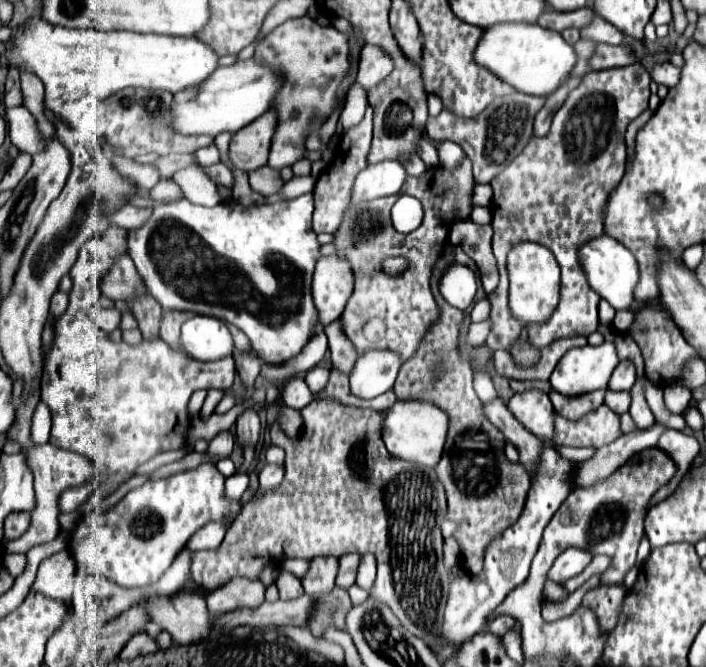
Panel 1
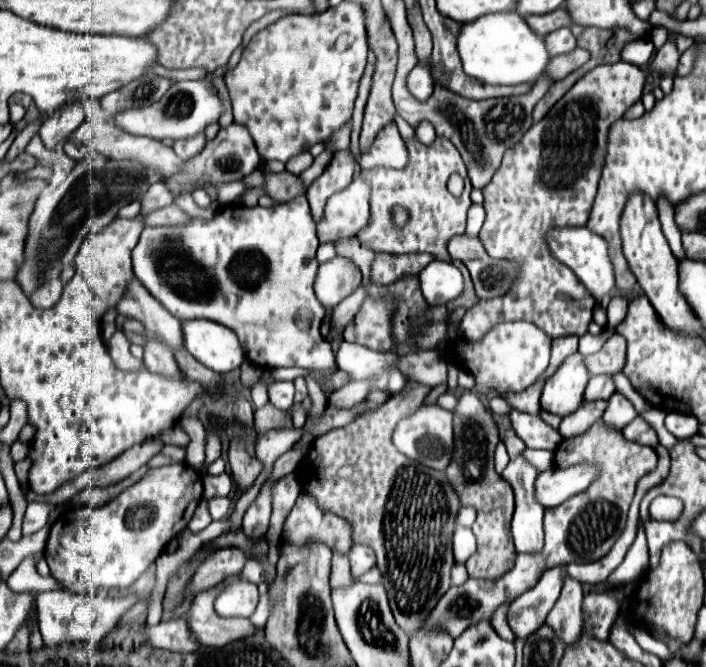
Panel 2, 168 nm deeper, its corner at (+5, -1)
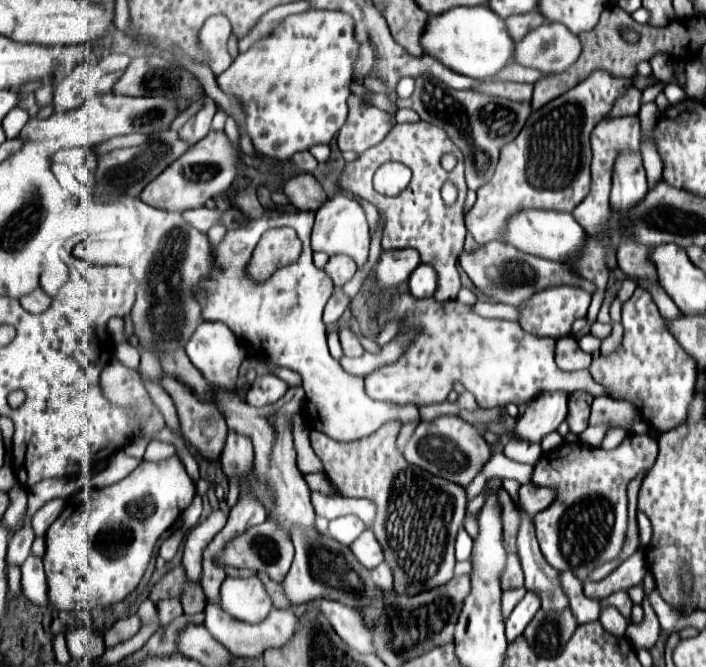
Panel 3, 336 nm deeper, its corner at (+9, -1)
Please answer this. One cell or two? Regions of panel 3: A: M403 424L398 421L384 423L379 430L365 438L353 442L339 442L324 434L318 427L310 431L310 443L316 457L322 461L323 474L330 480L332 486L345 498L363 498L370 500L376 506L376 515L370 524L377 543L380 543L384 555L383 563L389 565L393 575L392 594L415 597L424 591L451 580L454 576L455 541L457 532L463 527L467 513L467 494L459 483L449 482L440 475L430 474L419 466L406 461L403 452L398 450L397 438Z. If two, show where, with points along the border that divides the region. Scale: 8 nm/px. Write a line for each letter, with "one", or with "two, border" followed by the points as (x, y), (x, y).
A: one

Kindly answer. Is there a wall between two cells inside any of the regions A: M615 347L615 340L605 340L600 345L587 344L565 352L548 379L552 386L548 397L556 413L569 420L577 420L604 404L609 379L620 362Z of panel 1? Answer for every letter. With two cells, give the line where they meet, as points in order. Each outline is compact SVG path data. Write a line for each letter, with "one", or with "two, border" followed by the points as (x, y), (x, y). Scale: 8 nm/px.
A: two, border (551, 388), (566, 395), (579, 395), (582, 392), (599, 388), (605, 390)

